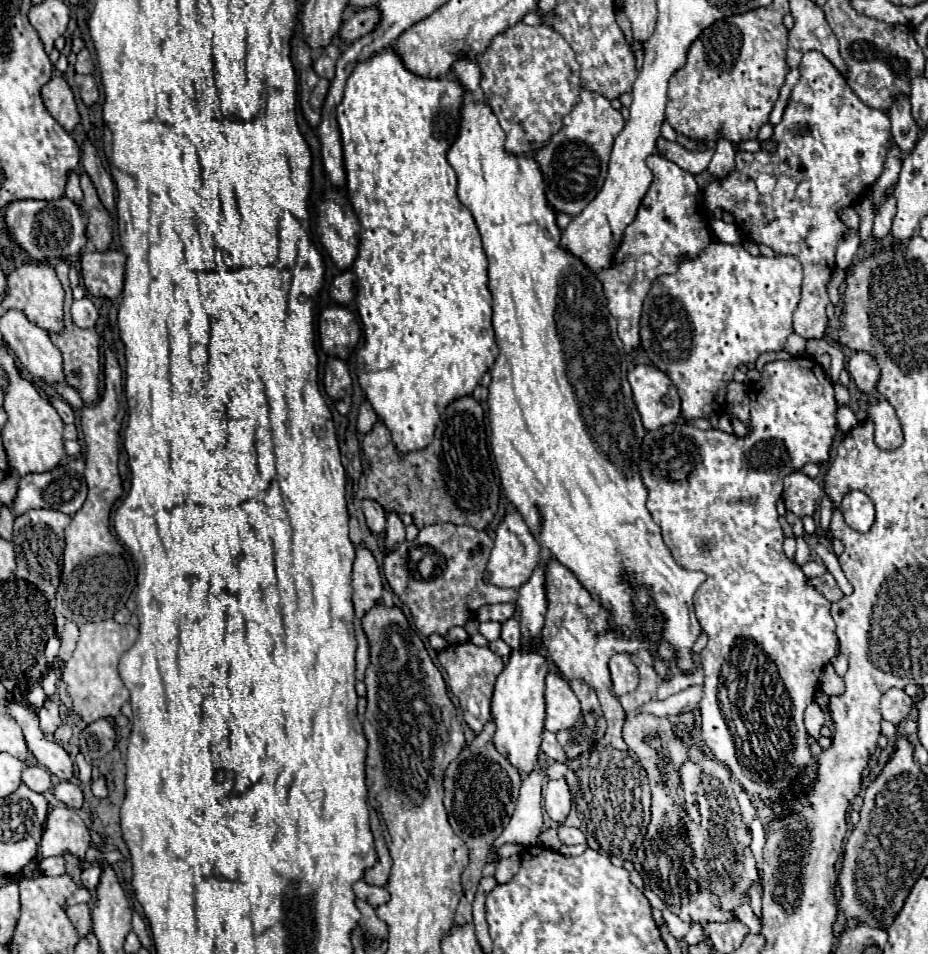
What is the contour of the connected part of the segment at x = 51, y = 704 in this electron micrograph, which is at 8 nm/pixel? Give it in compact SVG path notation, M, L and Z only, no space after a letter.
M52 698L44 702L44 706L38 710L38 716L40 716L40 728L44 730L44 734L54 732L62 724L60 714L58 714L58 704Z

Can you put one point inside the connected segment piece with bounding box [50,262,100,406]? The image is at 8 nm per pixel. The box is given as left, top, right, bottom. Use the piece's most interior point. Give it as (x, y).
(81, 348)

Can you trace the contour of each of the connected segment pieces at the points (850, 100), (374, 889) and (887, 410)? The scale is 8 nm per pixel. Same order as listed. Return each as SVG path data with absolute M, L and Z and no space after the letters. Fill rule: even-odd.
M812 50L804 54L798 70L800 82L790 94L782 122L774 126L772 140L778 142L778 150L774 154L760 150L756 154L736 156L734 176L718 184L720 200L712 200L716 184L708 184L704 188L704 206L708 210L722 208L730 212L744 238L766 244L776 254L796 256L802 262L804 282L794 312L794 332L808 340L822 338L828 326L826 304L830 300L826 286L836 266L836 248L848 230L838 218L838 212L852 202L858 204L864 190L868 194L870 186L884 170L892 140L888 116L864 106L864 102L848 90L842 74L822 52ZM760 174L776 176L776 188L772 188L770 194L758 190L756 178Z
M358 880L354 884L354 892L356 892L356 898L366 900L374 908L388 902L388 898L390 898L390 894L388 894L388 890L384 886L372 886L372 884L366 884L364 880Z
M882 396L870 400L868 416L876 426L876 446L882 450L896 450L902 446L904 436L900 430L900 420L890 404L884 404Z

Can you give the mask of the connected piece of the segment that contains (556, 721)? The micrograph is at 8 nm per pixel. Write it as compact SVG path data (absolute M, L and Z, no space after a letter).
M548 672L544 728L550 732L570 728L578 720L578 716L580 716L580 704L572 692L568 680L558 676L556 672Z

